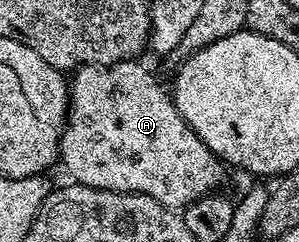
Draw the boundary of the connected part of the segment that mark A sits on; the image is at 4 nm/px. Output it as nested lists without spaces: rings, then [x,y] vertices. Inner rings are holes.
[[[141,60],[121,61],[115,65],[80,65],[68,81],[70,107],[62,140],[58,142],[60,165],[79,185],[117,193],[139,193],[156,199],[164,207],[181,211],[194,201],[221,190],[223,162],[188,127],[174,105],[174,98],[142,66]]]

